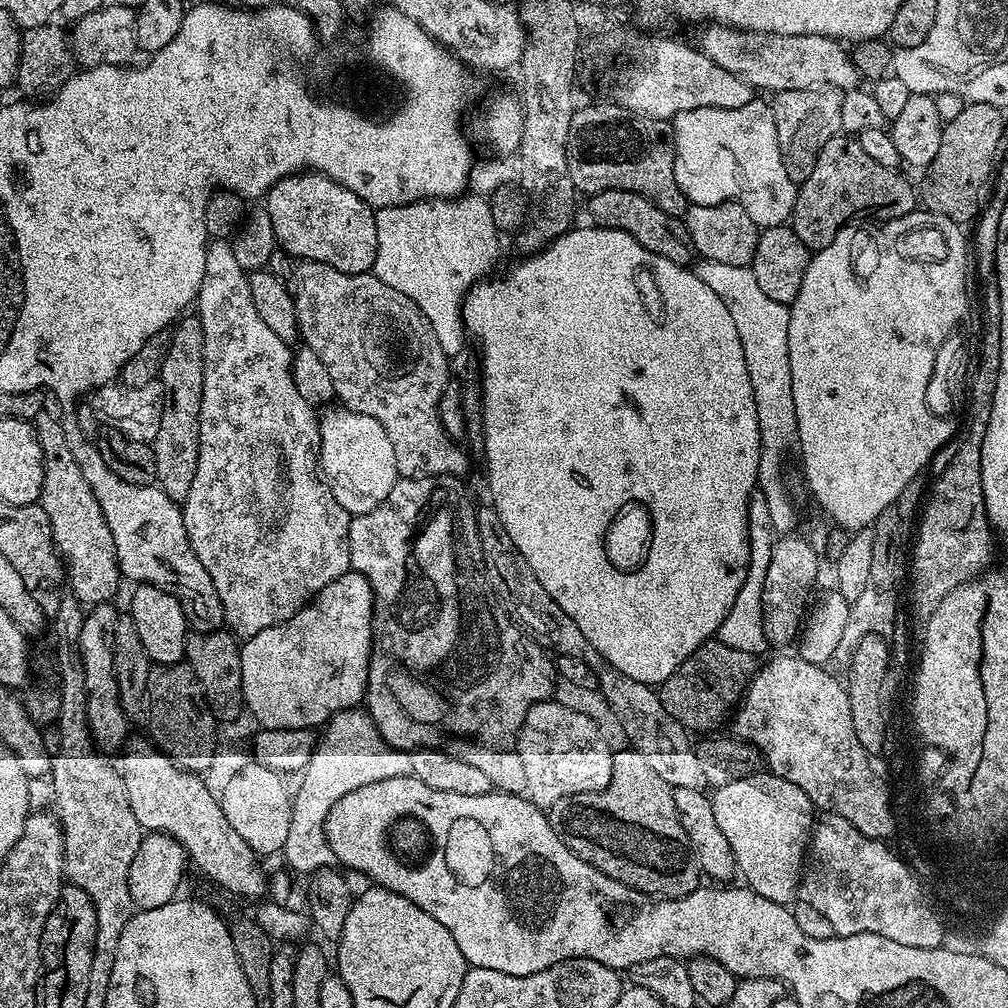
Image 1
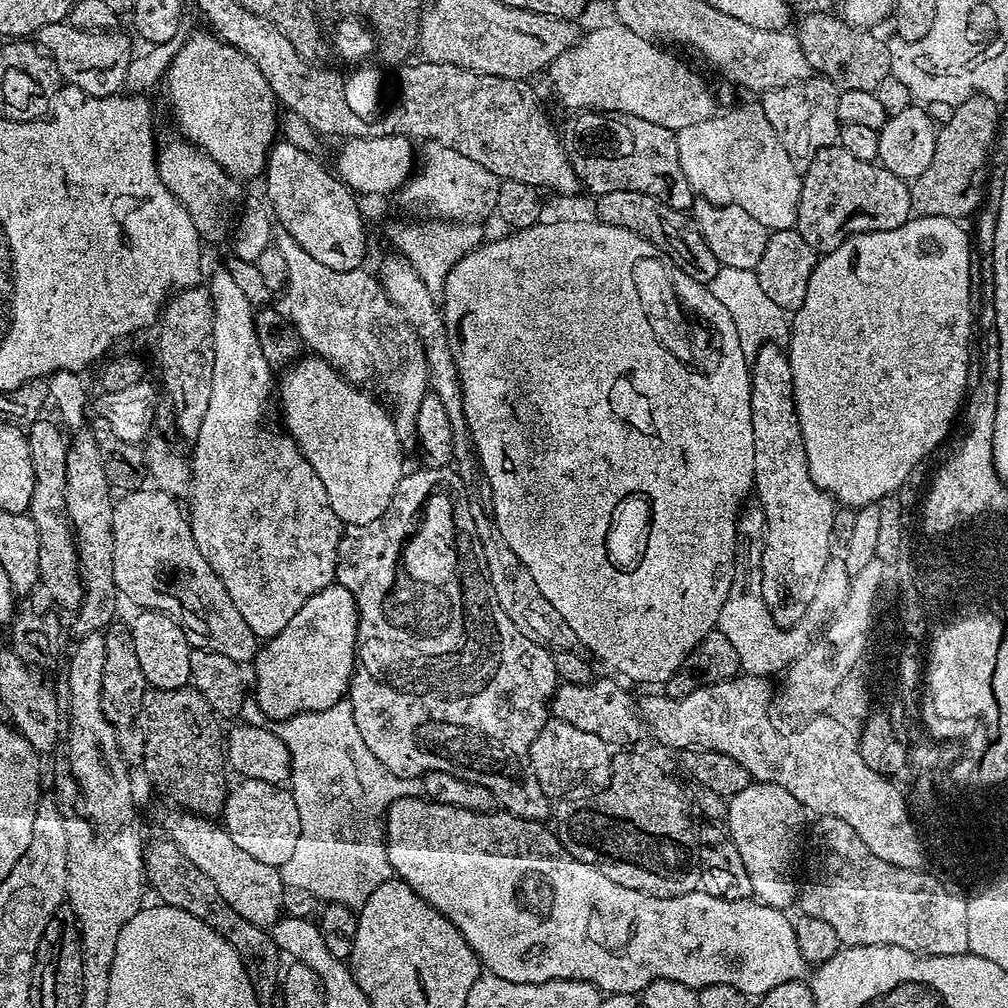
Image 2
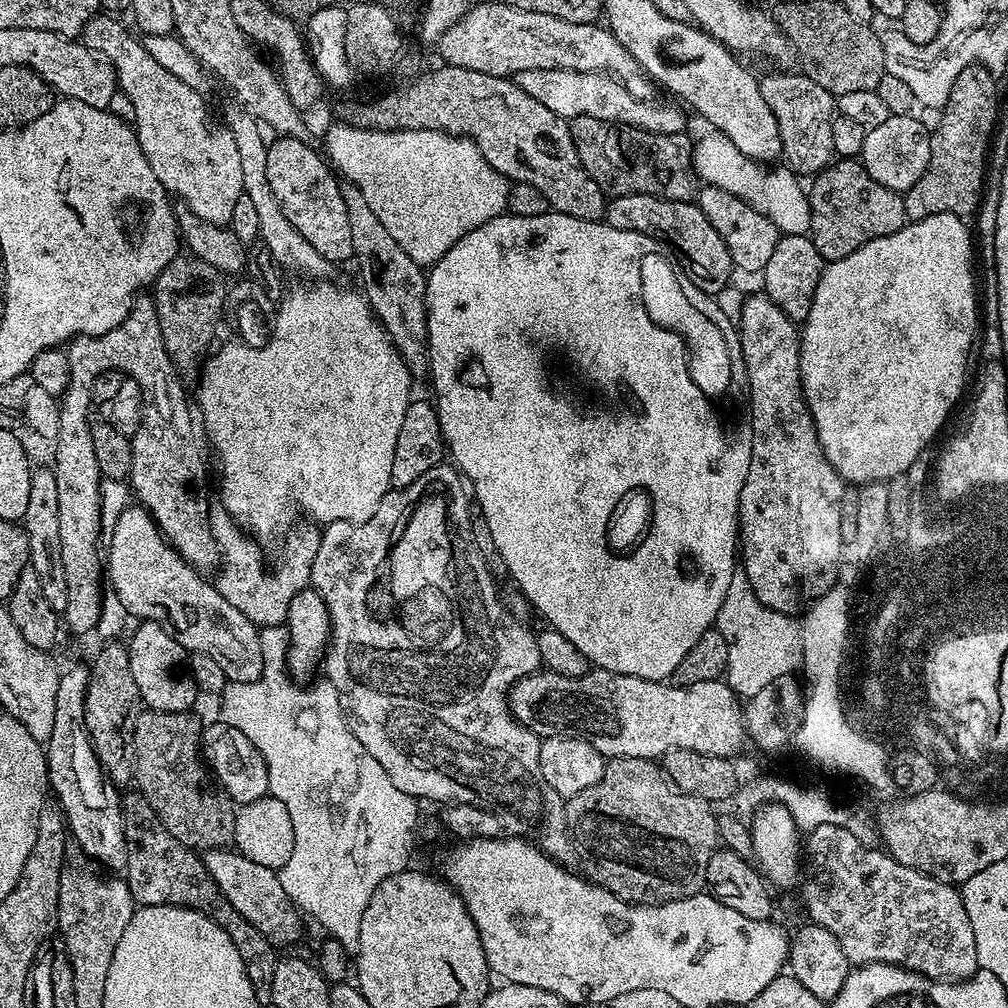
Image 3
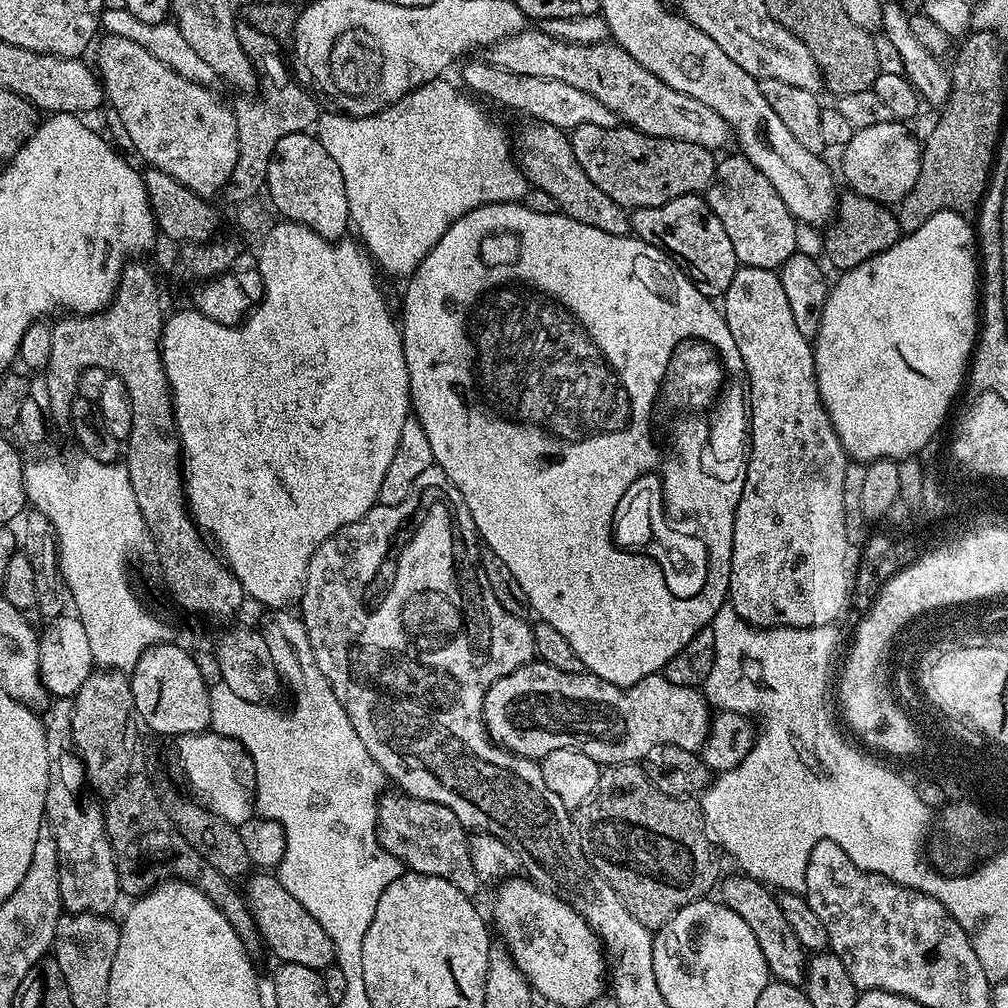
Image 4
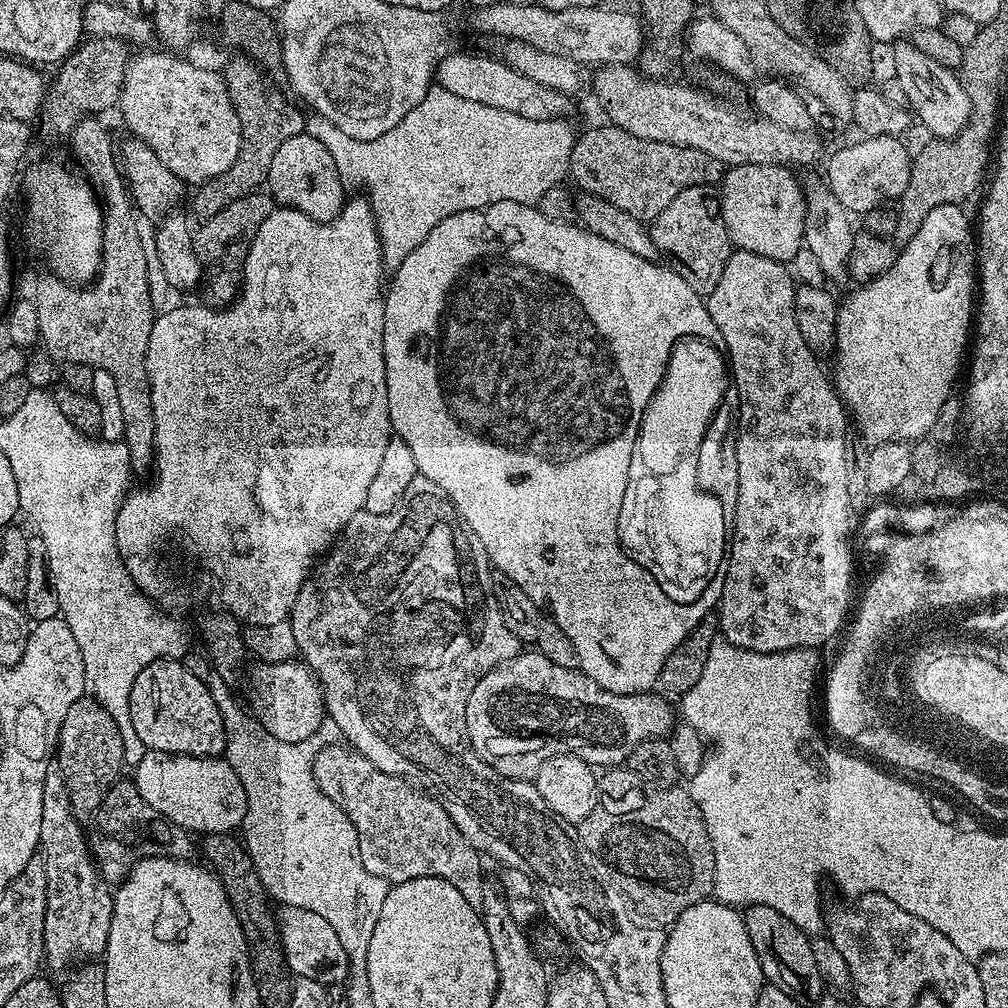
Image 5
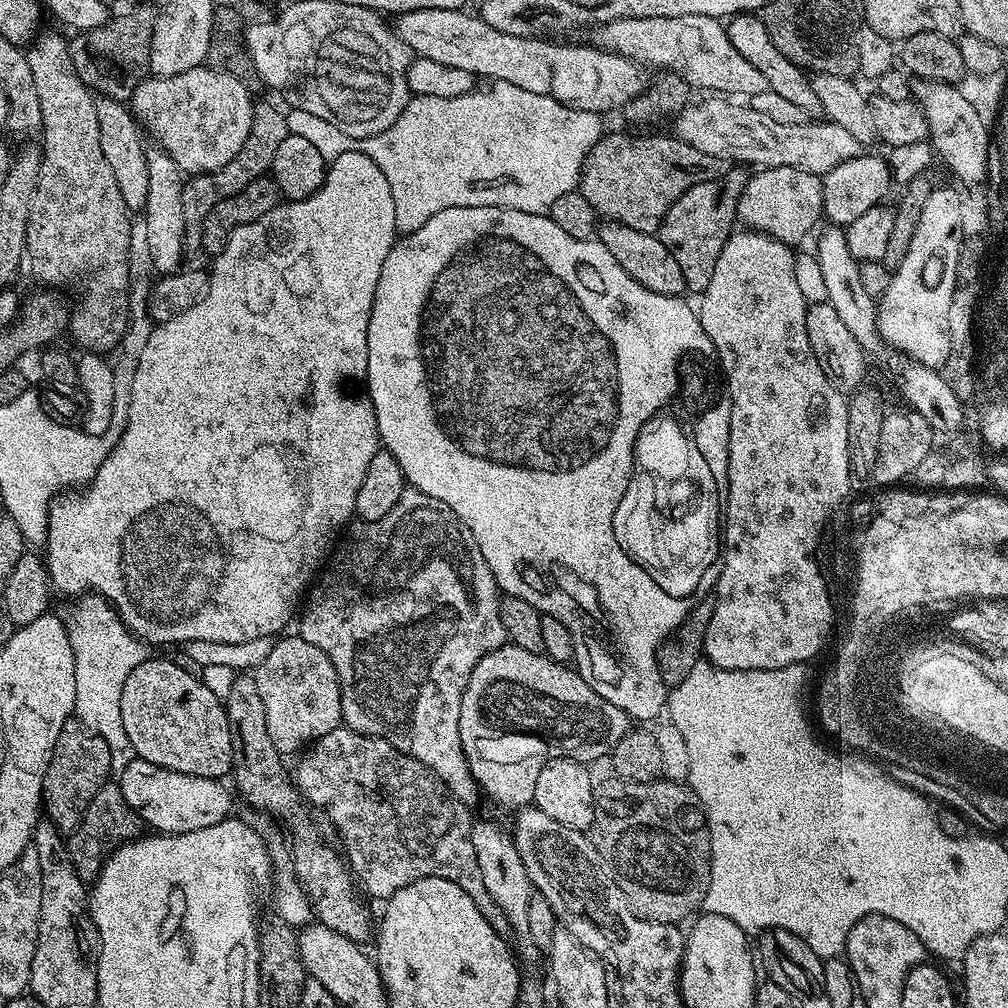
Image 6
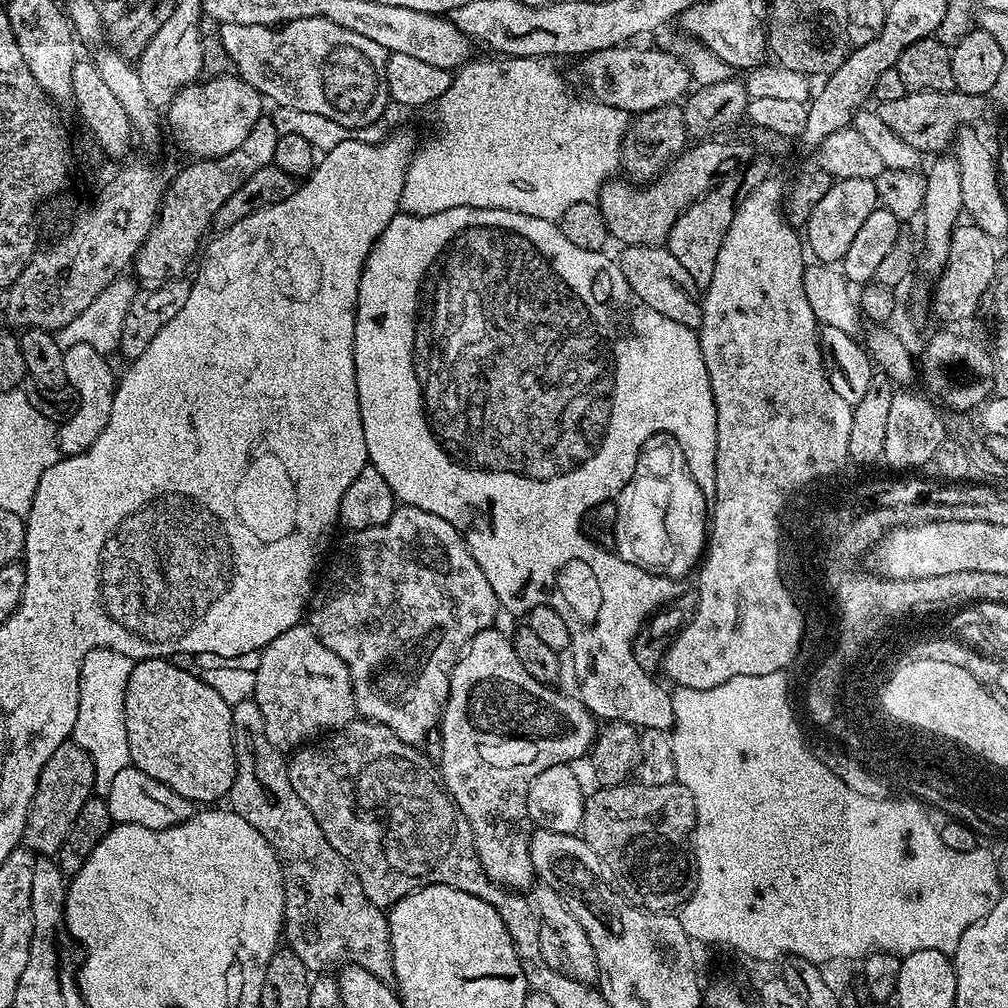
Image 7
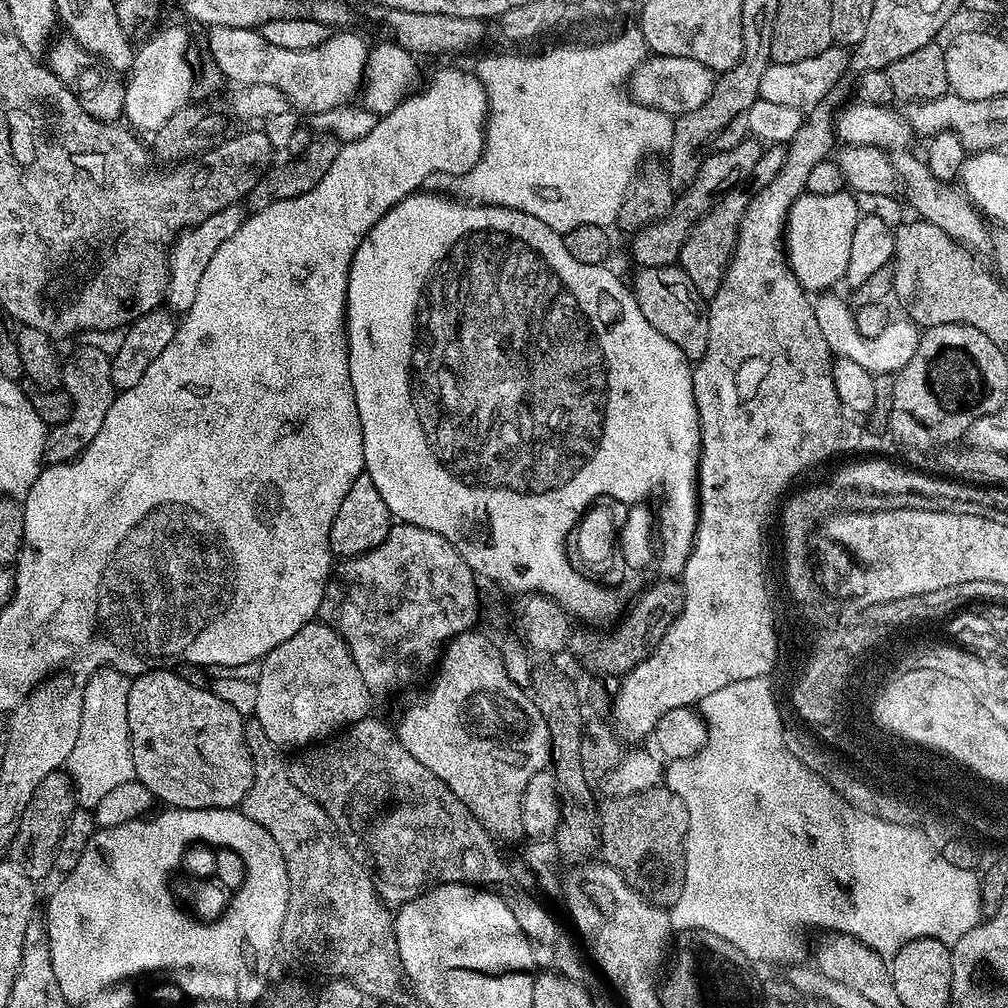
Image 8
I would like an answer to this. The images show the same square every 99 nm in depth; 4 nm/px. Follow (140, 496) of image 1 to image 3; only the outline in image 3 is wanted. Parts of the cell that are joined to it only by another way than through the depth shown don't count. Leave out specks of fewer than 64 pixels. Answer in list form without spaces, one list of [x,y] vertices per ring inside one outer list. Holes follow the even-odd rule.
[[[129,506],[116,520],[116,525],[110,529],[112,541],[106,544],[106,580],[111,591],[126,606],[126,610],[137,621],[153,620],[163,624],[165,628],[175,633],[176,641],[185,652],[191,654],[206,654],[222,666],[226,678],[232,684],[245,684],[254,682],[262,674],[264,663],[262,662],[262,642],[260,641],[260,629],[242,610],[230,606],[226,598],[216,588],[211,579],[203,580],[201,573],[192,565],[187,564],[178,552],[172,549],[172,545],[164,539],[159,526],[156,525],[150,513],[143,506]]]

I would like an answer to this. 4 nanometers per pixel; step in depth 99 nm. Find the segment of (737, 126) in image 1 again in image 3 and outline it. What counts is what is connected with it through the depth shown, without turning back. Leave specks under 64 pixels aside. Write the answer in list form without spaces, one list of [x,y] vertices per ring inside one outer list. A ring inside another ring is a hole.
[[[712,130],[709,133],[700,141],[697,139],[692,150],[692,169],[696,171],[697,177],[705,185],[721,188],[742,198],[754,210],[770,218],[770,222],[774,222],[781,233],[789,236],[809,235],[812,211],[808,205],[805,185],[800,185],[803,184],[801,177],[787,166],[772,168],[776,166],[750,159],[723,132]]]

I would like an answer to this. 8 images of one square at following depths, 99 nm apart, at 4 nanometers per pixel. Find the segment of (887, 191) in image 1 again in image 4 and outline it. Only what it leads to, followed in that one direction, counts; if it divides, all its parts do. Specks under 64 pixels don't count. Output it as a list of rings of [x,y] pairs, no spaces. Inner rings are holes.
[[[848,190],[837,199],[835,217],[826,228],[824,236],[824,256],[836,267],[847,270],[874,258],[882,250],[890,250],[900,241],[900,217],[889,205],[880,204],[865,196]]]

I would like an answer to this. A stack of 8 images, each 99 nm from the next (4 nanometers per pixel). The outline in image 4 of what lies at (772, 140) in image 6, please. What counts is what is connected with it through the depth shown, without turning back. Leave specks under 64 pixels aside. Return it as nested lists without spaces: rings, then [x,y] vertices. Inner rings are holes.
[[[528,26],[518,34],[507,36],[505,40],[499,40],[498,43],[487,49],[487,63],[514,74],[526,74],[530,78],[550,78],[558,82],[566,82],[566,86],[578,86],[578,90],[586,90],[586,94],[598,98],[598,102],[602,102],[602,106],[615,112],[625,125],[637,128],[640,132],[645,132],[647,136],[694,142],[698,146],[713,150],[719,150],[727,140],[730,140],[730,129],[727,122],[718,114],[714,114],[714,110],[710,110],[710,106],[698,102],[698,98],[690,98],[690,94],[682,94],[678,90],[666,86],[666,82],[662,82],[662,78],[650,74],[650,70],[646,70],[641,64],[634,62],[634,58],[630,58],[630,54],[626,54],[626,50],[622,50],[615,42],[567,44],[566,41],[558,40],[550,35],[547,30],[540,29],[539,32],[536,28],[539,27]]]

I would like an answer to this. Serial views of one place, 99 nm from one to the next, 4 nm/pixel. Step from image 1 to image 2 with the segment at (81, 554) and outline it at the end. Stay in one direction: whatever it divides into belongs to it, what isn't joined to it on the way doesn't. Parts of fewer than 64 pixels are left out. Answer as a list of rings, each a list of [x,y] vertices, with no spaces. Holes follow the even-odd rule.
[[[44,419],[31,421],[26,432],[36,483],[28,512],[38,530],[40,584],[62,607],[75,610],[79,608],[84,597],[84,583],[80,580],[80,554],[76,551],[76,538],[66,506],[66,454],[70,440],[67,435],[64,437],[60,433],[59,423],[51,424]]]

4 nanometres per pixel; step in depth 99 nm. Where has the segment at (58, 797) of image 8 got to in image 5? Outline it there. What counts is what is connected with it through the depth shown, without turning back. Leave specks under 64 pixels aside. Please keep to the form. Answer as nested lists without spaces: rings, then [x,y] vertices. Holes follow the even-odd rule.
[[[85,694],[81,700],[74,702],[74,706],[70,706],[70,710],[66,710],[60,737],[56,740],[54,760],[57,765],[60,763],[58,771],[64,777],[72,813],[81,822],[91,821],[98,806],[102,806],[102,798],[106,798],[112,785],[121,779],[123,772],[120,771],[126,768],[122,734],[111,714],[100,707],[91,695]]]

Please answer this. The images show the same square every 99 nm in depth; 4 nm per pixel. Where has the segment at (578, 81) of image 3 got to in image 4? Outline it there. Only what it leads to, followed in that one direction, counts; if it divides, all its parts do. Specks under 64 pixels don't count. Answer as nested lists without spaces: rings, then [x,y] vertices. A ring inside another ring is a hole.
[[[483,59],[480,60],[476,60],[464,68],[465,85],[463,84],[463,87],[477,97],[485,96],[488,100],[494,100],[496,103],[502,104],[506,108],[514,108],[518,112],[525,112],[526,115],[532,116],[528,118],[555,128],[571,130],[583,124],[606,126],[607,128],[617,127],[616,113],[610,111],[606,106],[602,106],[602,102],[598,102],[598,98],[586,94],[586,90],[578,90],[578,86],[566,86],[566,82],[558,82],[550,78],[530,78],[526,74],[514,74],[504,68],[487,63]]]

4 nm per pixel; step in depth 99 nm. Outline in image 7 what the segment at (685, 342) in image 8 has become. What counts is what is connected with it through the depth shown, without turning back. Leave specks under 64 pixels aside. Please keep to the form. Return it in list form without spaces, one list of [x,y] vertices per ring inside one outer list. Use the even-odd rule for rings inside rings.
[[[629,244],[618,256],[618,263],[630,290],[646,306],[658,310],[658,314],[666,314],[674,322],[696,330],[700,326],[700,310],[702,307],[702,292],[696,287],[694,278],[690,278],[690,270],[668,252],[667,247],[638,246]]]

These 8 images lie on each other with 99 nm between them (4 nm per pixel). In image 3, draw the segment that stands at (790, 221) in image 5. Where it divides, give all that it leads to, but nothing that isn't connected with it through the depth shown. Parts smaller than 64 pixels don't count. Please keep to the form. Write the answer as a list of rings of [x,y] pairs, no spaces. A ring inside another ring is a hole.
[[[704,186],[699,189],[698,203],[702,214],[710,220],[710,226],[718,230],[726,250],[730,250],[730,258],[737,269],[744,272],[763,273],[766,262],[770,262],[770,254],[774,254],[774,246],[780,241],[781,233],[758,210],[754,210],[742,198],[730,194],[721,188]]]

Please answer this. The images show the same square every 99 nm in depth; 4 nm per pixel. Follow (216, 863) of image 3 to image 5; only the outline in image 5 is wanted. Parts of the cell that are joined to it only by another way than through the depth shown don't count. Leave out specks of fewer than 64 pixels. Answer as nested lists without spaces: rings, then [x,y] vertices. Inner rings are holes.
[[[280,904],[275,909],[278,934],[282,938],[284,960],[289,972],[296,978],[314,978],[314,982],[325,986],[344,984],[348,978],[346,949],[338,938],[334,926],[326,918],[314,914],[314,910],[302,910],[298,906]]]

